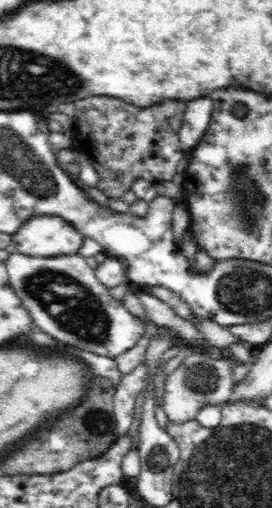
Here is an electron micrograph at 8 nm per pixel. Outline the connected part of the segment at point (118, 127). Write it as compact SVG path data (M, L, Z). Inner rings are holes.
M89 96L73 102L75 141L80 143L80 151L91 161L93 169L99 175L96 188L108 198L121 199L126 191L131 189L134 179L143 178L152 182L172 181L178 169L178 164L185 159L186 151L181 145L178 131L183 121L187 103L183 101L165 100L144 108L127 103L116 97Z

